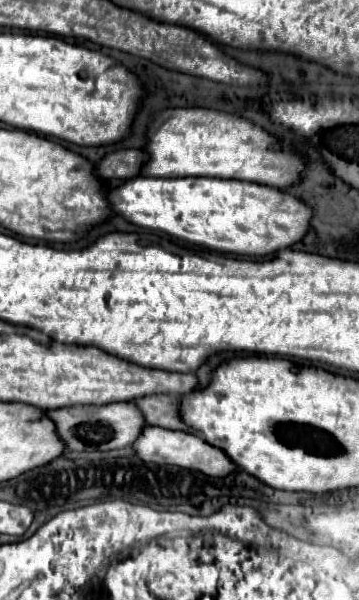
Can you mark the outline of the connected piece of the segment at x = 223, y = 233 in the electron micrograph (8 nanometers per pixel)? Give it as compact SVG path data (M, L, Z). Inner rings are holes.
M139 175L113 189L109 201L115 213L135 225L159 229L203 249L249 257L265 257L299 243L309 231L313 215L309 205L281 189L215 177L157 179Z

